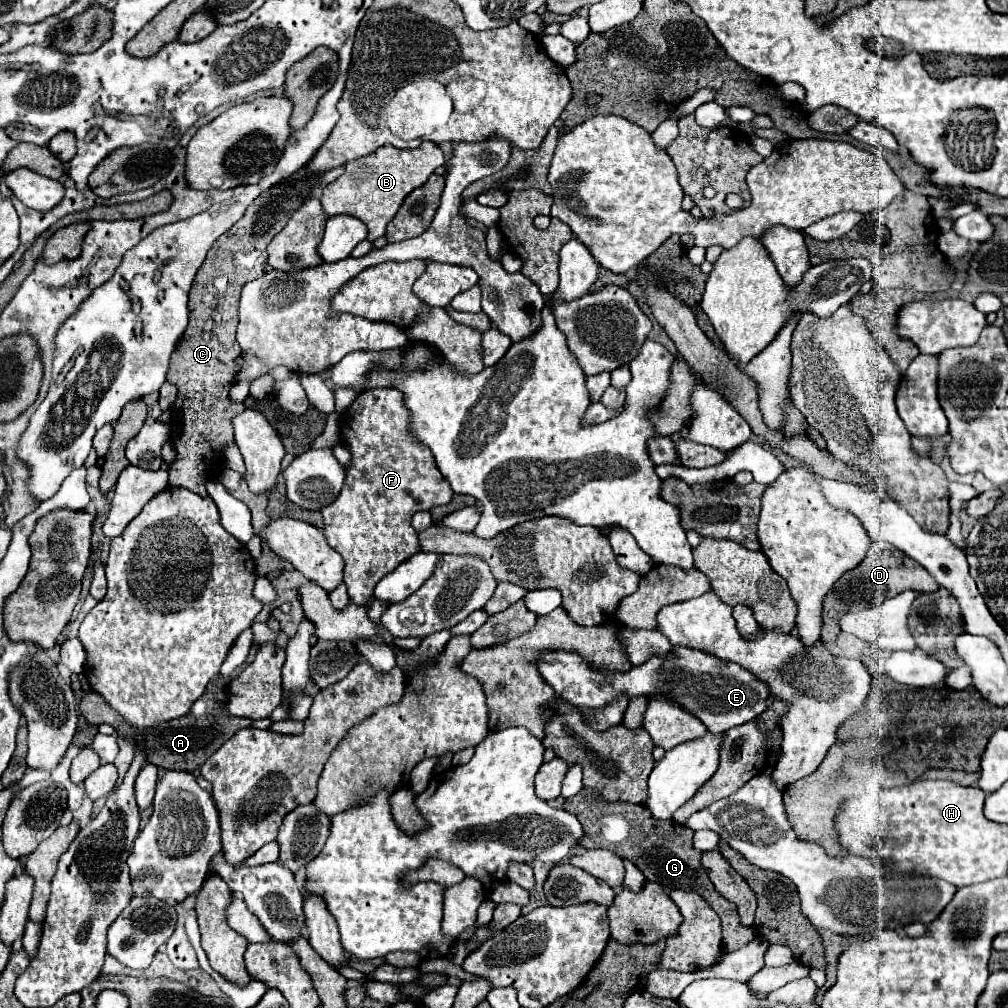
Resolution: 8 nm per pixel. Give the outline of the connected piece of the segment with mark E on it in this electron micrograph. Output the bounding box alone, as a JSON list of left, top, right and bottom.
[537,646,771,734]

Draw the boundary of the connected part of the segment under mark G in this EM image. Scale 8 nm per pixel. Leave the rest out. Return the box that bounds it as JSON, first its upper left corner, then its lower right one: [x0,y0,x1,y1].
[563,788,755,952]

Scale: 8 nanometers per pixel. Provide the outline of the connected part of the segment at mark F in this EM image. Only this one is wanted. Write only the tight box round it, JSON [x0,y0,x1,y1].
[321,388,453,604]

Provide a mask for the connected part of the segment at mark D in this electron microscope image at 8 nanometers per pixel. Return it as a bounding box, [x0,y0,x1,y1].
[821,544,939,642]

